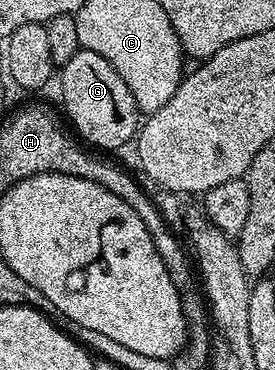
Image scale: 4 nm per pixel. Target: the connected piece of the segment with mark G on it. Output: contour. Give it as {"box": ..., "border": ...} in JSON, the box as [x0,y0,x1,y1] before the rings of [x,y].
{"box":[58,48,142,150],"border":[[[82,48],[71,60],[66,60],[59,71],[58,82],[59,78],[60,94],[64,97],[63,113],[71,129],[89,147],[101,146],[104,150],[116,150],[128,141],[129,145],[137,137],[138,127],[142,122],[141,112],[130,88],[126,88],[126,80],[122,80],[118,72],[114,72],[110,60],[98,56],[98,52]]]}

